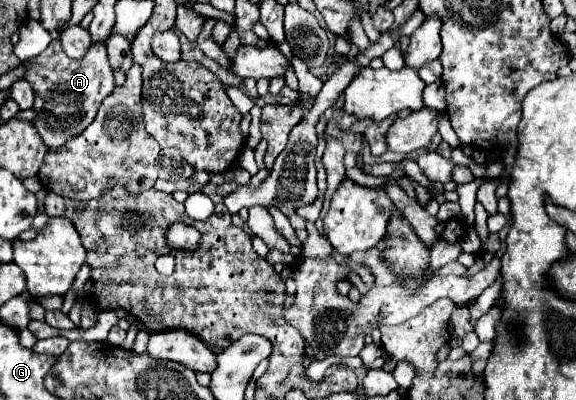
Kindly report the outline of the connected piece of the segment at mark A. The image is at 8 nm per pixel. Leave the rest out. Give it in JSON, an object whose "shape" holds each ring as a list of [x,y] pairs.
{"shape":[[[52,40],[42,54],[26,60],[26,66],[28,70],[24,78],[34,90],[32,124],[36,126],[44,144],[56,152],[94,122],[98,106],[116,88],[104,44],[91,44],[84,58],[72,60],[66,56],[66,52],[62,52],[60,42]]]}

